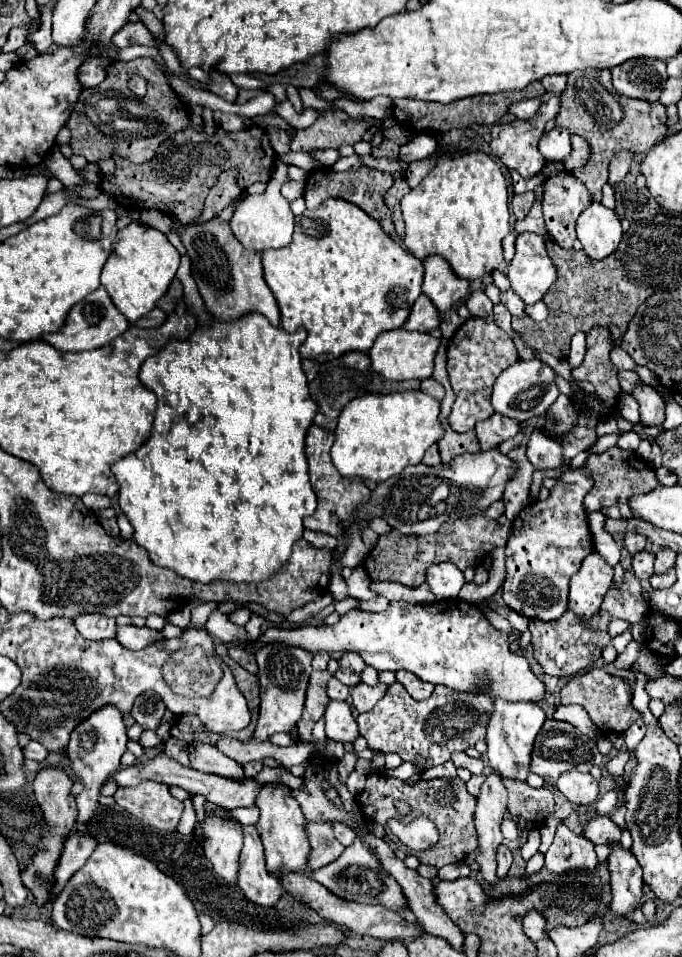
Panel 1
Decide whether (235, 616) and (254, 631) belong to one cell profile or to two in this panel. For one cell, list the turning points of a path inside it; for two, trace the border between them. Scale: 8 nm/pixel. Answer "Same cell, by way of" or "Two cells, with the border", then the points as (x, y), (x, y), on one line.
Two cells, with the border (245, 627), (246, 623), (250, 620), (253, 613)

